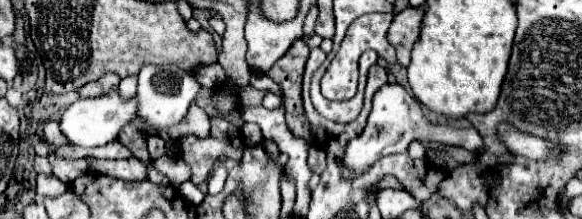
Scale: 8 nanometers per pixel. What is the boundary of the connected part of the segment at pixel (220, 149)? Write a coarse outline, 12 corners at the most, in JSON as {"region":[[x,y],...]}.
{"region":[[210,118],[208,138],[182,136],[178,150],[197,186],[207,181],[218,156],[242,158],[240,128]]}

